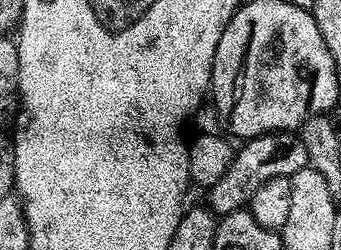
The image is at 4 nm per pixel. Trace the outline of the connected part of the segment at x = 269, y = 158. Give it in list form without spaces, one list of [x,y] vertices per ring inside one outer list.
[[[292,131],[266,132],[264,136],[254,136],[242,144],[245,145],[236,149],[227,174],[223,174],[223,178],[219,178],[219,182],[215,182],[207,192],[207,207],[218,217],[242,211],[263,182],[271,182],[271,178],[280,176],[294,176],[299,174],[299,170],[309,167],[307,146],[303,146],[300,135]]]

